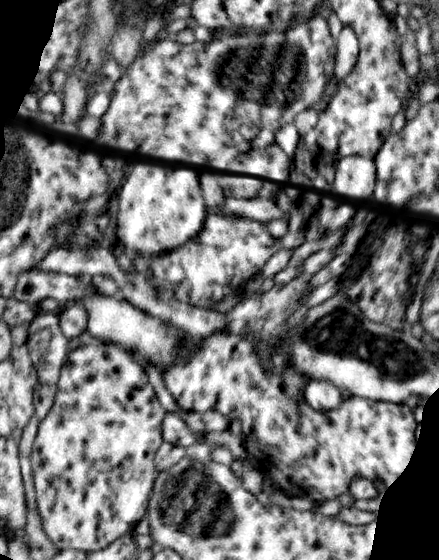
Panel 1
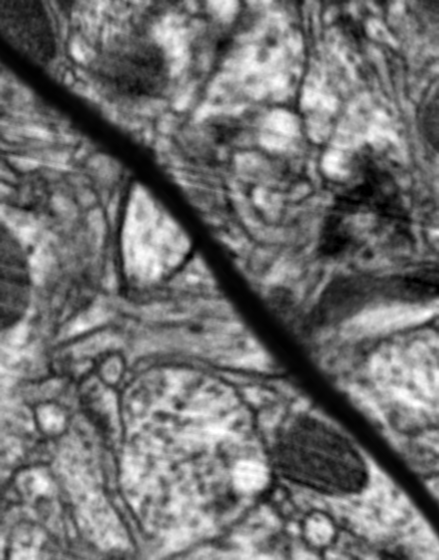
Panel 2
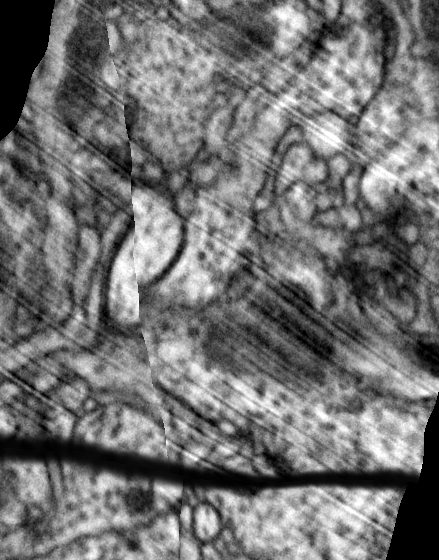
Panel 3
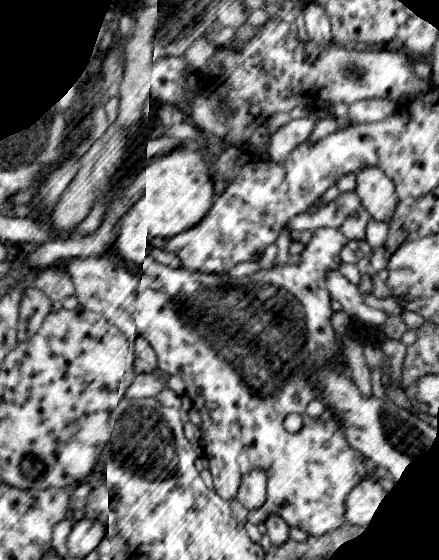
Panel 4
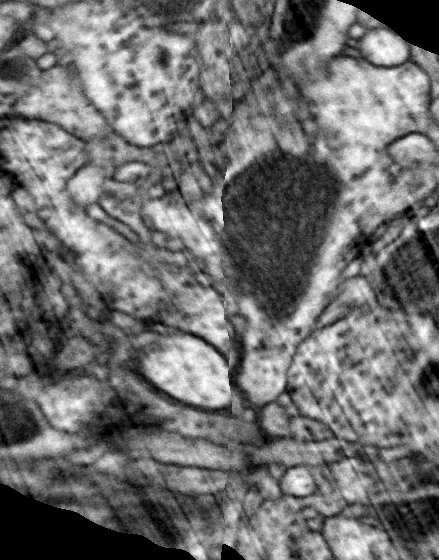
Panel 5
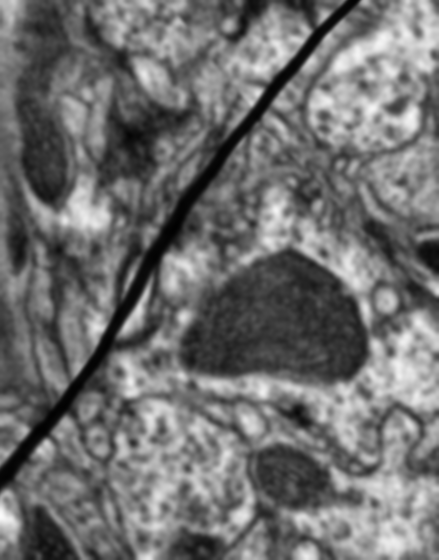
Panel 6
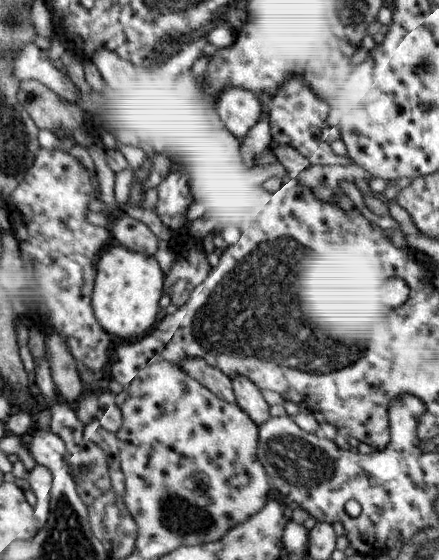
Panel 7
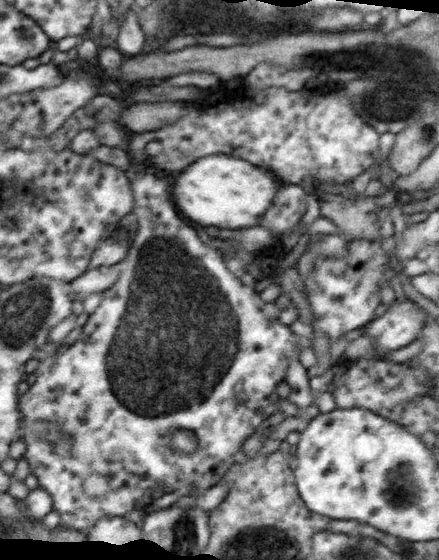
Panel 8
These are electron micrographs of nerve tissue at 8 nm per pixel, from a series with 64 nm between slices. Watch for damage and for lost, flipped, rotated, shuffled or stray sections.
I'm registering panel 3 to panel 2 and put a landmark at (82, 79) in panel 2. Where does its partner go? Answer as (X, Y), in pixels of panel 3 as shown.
(178, 20)

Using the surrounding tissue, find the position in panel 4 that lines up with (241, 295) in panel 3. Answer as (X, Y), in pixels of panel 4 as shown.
(243, 282)

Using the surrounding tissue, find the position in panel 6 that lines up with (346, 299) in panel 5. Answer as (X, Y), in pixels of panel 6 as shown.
(242, 422)

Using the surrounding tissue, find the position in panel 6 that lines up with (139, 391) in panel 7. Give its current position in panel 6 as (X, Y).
(131, 424)

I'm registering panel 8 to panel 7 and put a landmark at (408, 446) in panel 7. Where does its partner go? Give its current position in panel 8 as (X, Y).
(19, 432)

